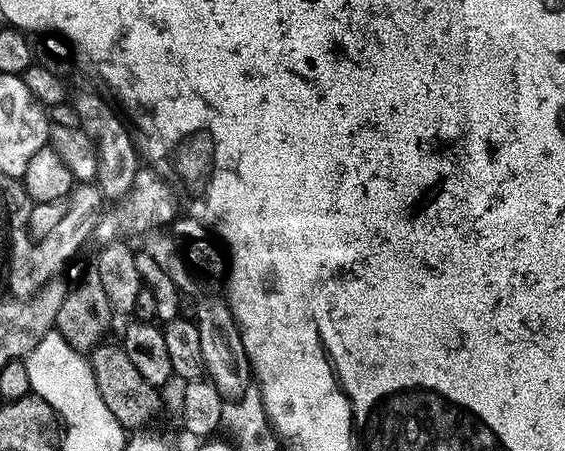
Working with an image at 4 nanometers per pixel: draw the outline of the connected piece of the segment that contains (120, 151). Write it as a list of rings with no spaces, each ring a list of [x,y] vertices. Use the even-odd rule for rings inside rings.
[[[84,94],[76,102],[76,114],[80,117],[79,129],[83,130],[96,144],[98,153],[95,185],[100,187],[100,193],[105,199],[120,198],[132,193],[134,176],[141,169],[142,162],[136,159],[138,146],[132,143],[133,131],[126,125],[125,119],[112,111],[113,103],[107,97],[99,98],[96,94]]]

